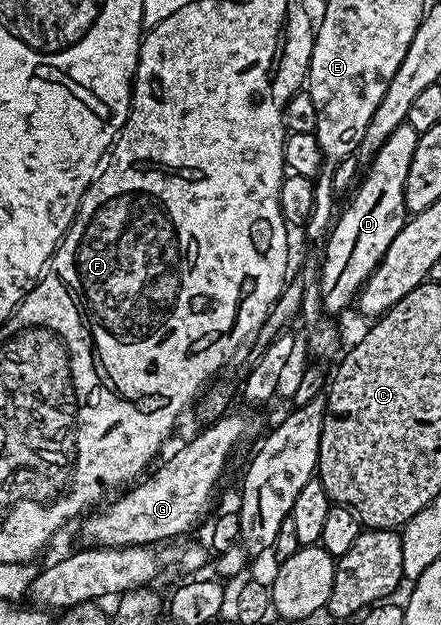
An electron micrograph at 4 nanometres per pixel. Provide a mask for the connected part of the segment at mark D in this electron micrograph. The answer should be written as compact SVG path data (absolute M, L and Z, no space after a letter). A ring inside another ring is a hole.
M411 125L396 127L396 131L384 139L376 155L369 158L370 170L367 171L366 178L364 173L357 182L350 206L343 213L341 210L337 214L324 242L326 258L320 264L318 279L322 308L327 314L338 315L341 309L346 309L349 305L351 308L355 304L362 284L382 261L384 251L388 251L388 243L396 239L406 224L408 214L404 203L404 179L408 179L408 166L412 164L412 155L416 155L419 136Z

